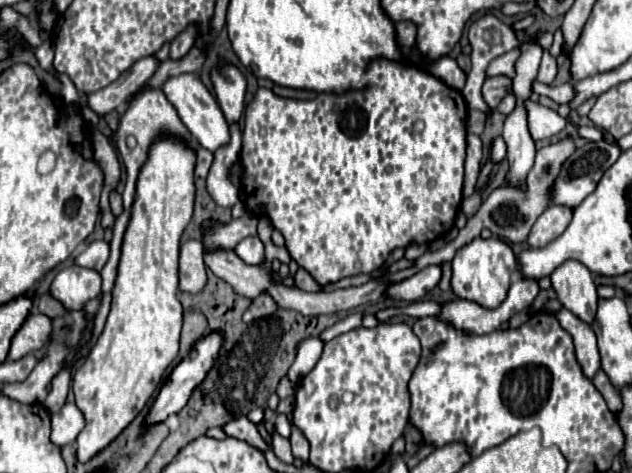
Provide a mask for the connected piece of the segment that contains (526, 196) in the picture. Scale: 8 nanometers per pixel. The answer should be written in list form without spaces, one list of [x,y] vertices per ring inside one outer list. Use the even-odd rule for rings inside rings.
[[[564,138],[556,144],[548,144],[544,148],[538,150],[536,154],[536,162],[530,170],[530,174],[526,176],[526,188],[520,188],[520,186],[510,186],[510,182],[494,188],[490,192],[490,196],[482,202],[480,210],[468,218],[466,226],[462,230],[458,230],[458,236],[448,242],[444,248],[436,250],[436,252],[424,252],[422,258],[418,258],[416,262],[430,262],[430,264],[440,264],[440,262],[450,262],[456,254],[456,250],[468,242],[472,242],[476,236],[480,236],[480,230],[482,228],[488,228],[494,236],[498,236],[500,240],[506,240],[506,242],[512,242],[512,244],[524,244],[534,222],[538,220],[538,216],[552,204],[550,202],[550,194],[552,194],[552,188],[554,188],[554,182],[564,166],[564,162],[570,158],[570,154],[574,154],[576,150],[576,140],[574,138]]]

